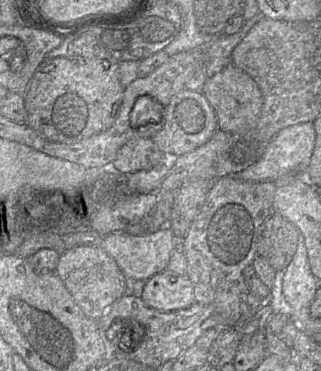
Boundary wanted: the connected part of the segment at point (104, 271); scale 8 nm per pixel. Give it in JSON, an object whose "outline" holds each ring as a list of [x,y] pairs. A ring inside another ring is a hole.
{"outline":[[[77,246],[60,254],[55,270],[84,314],[98,321],[115,300],[127,293],[126,277],[101,247]]]}

